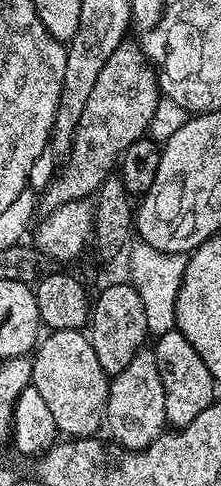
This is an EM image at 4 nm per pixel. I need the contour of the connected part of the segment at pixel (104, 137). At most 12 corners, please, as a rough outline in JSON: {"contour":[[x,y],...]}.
{"contour":[[125,39],[100,70],[44,211],[95,196],[162,96]]}

